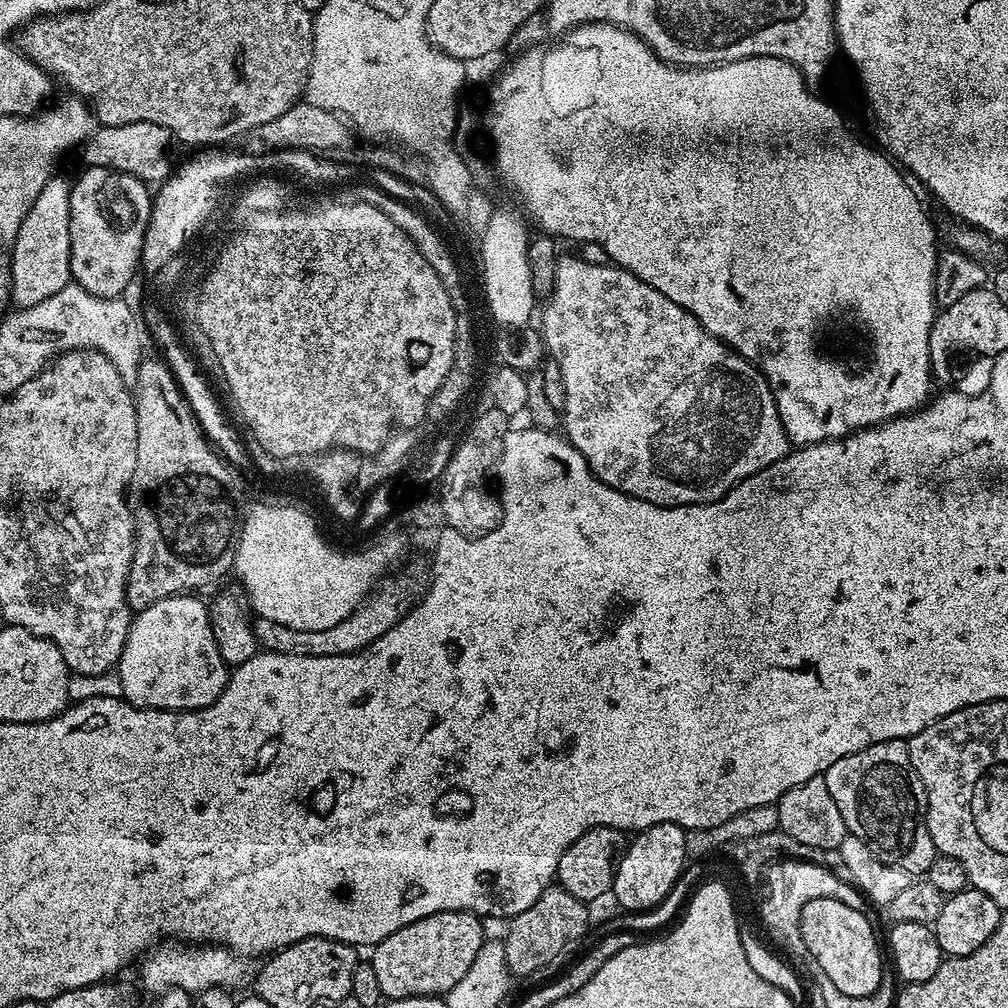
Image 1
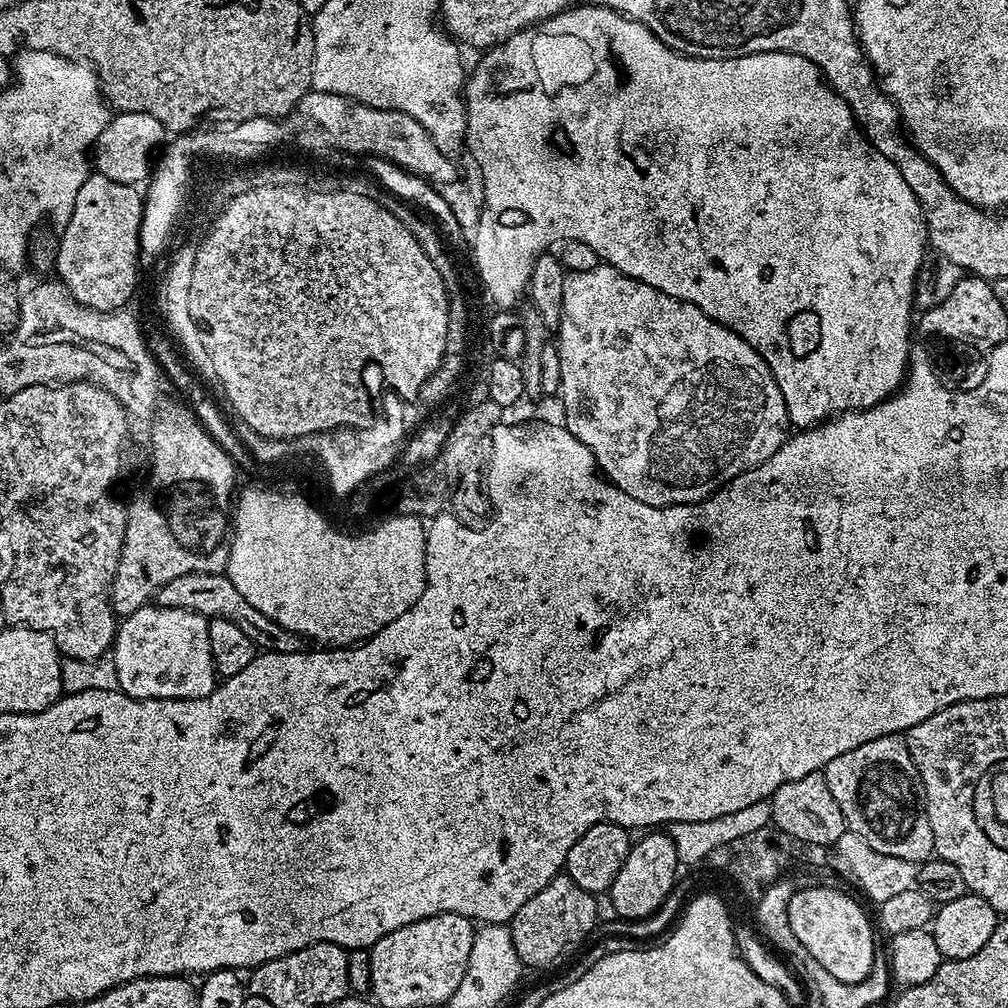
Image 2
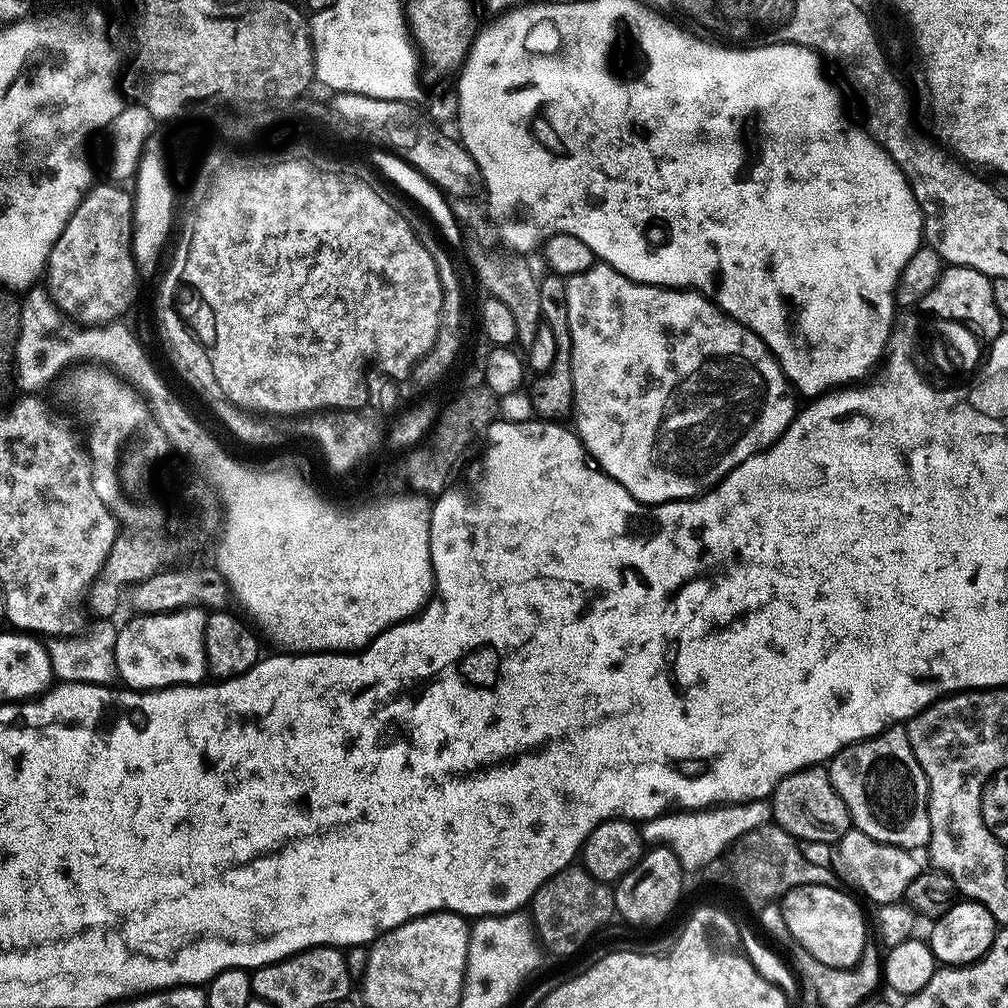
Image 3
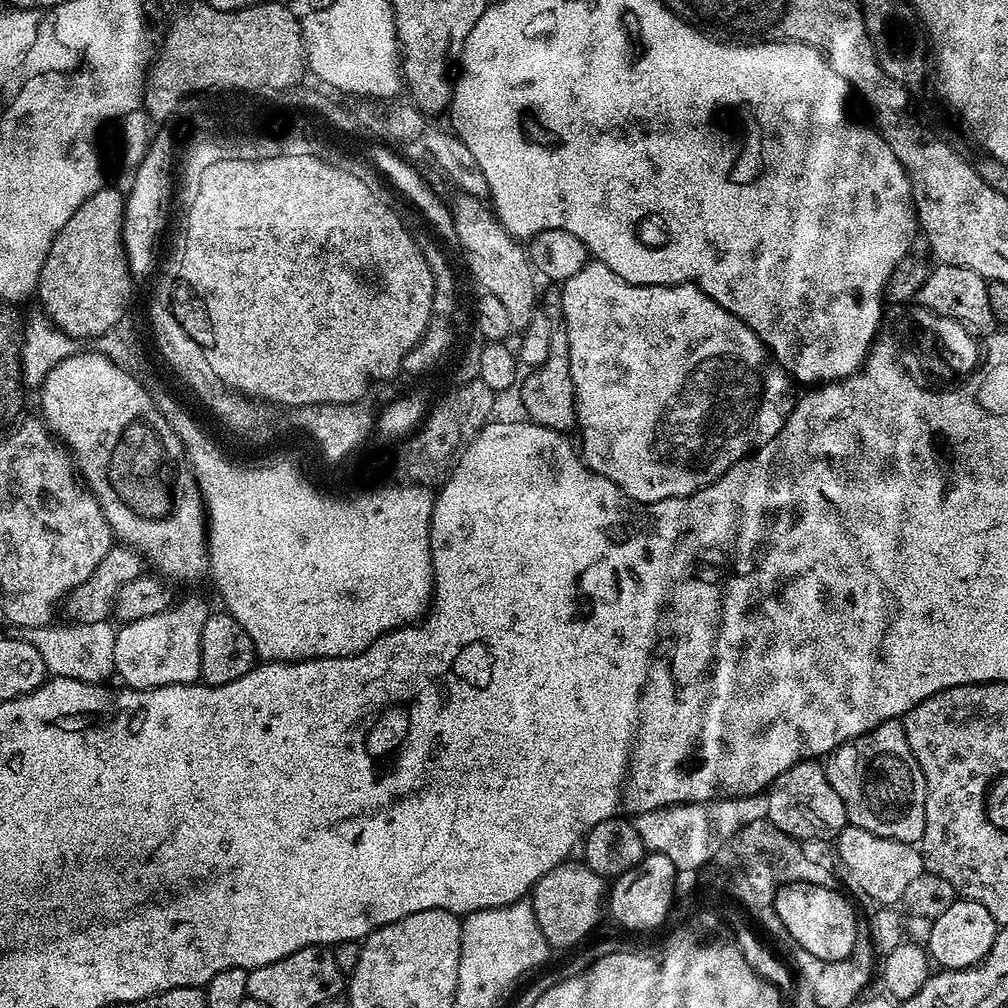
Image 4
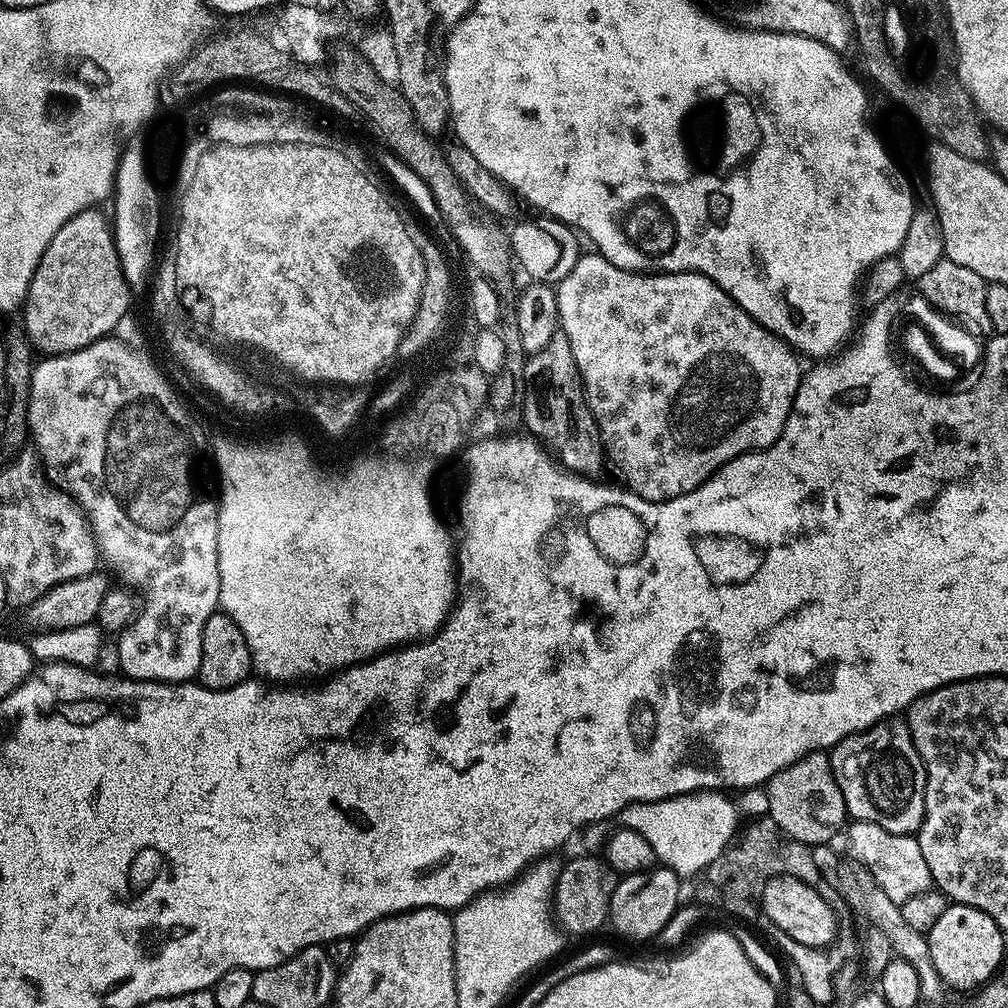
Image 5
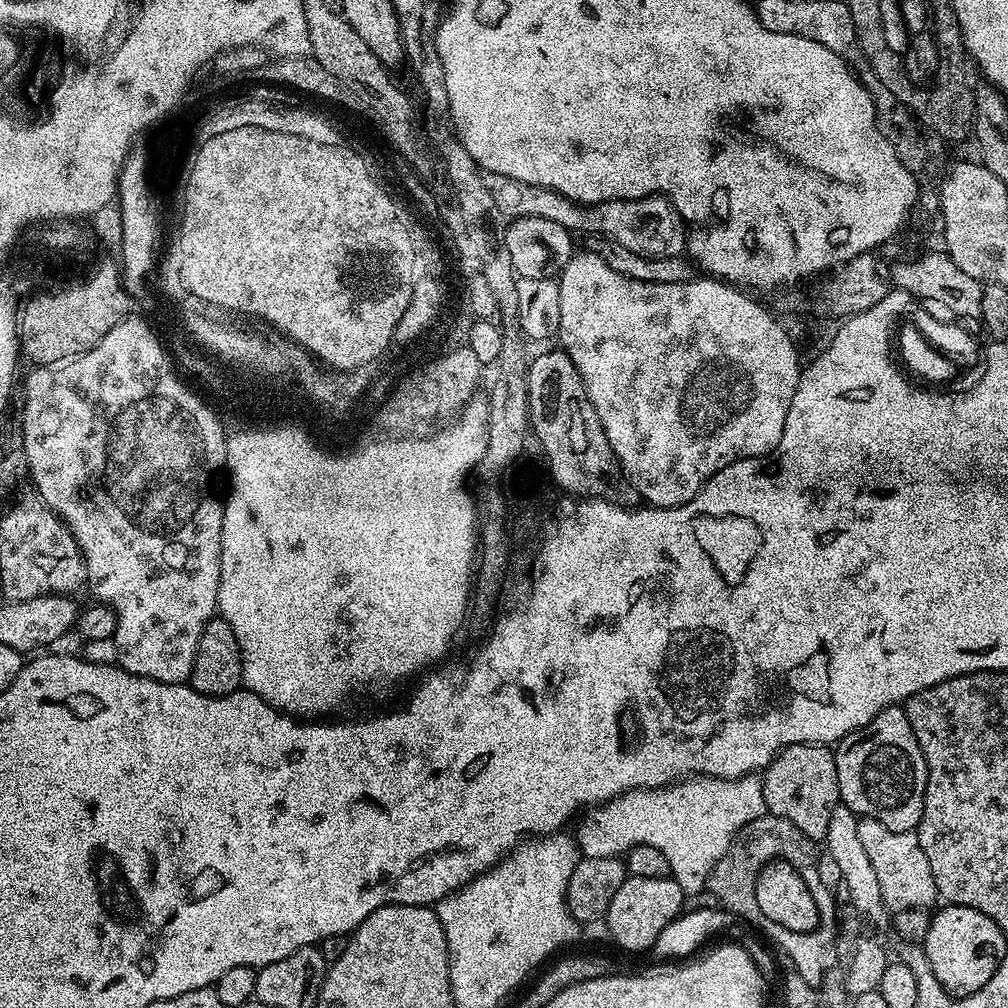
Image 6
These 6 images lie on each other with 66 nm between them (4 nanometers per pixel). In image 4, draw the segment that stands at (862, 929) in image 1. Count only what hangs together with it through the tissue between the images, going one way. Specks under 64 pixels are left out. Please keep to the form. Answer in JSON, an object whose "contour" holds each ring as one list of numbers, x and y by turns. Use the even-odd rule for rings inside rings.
{"contour":[[805,884,783,885,773,898,771,911,782,918,782,926,792,928,792,936,803,948,812,948,816,955,844,956,850,946,850,933,858,928,856,912,848,900,838,896,837,889,807,889]]}

